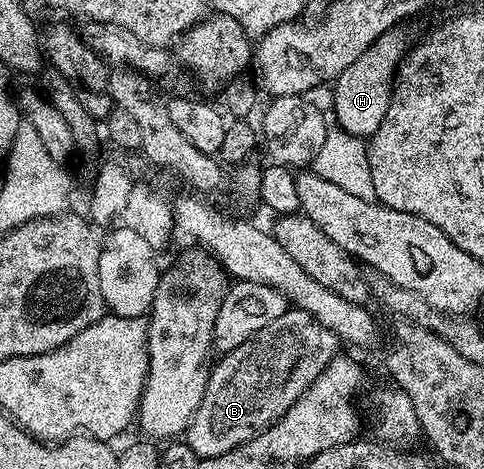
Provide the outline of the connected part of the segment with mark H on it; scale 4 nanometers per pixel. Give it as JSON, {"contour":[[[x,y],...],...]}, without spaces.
{"contour":[[[396,27],[385,31],[385,35],[377,38],[371,46],[341,75],[335,78],[333,88],[335,88],[335,121],[338,128],[343,129],[349,135],[364,139],[374,138],[377,127],[385,119],[385,111],[389,111],[391,102],[391,92],[395,89],[395,79],[403,58],[409,52],[407,37],[402,33],[402,28]]]}

